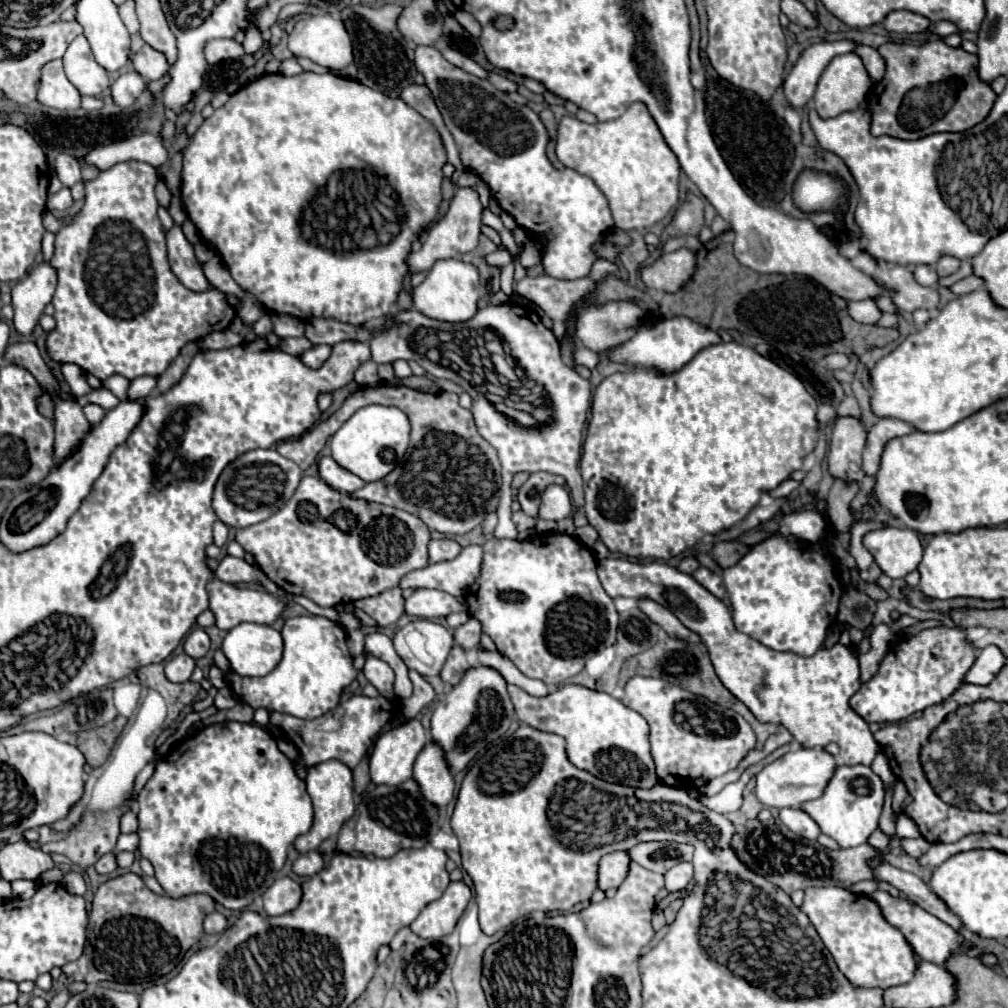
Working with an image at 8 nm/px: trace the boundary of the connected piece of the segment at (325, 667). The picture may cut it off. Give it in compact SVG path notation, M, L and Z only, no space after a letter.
M292 616L284 620L280 634L284 640L280 664L262 678L232 674L230 688L252 708L266 708L308 720L326 714L338 704L340 692L356 678L352 656L346 648L346 630L326 616Z

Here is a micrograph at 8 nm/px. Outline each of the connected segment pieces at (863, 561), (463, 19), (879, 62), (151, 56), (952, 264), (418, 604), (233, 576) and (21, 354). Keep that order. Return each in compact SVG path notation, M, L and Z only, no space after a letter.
M856 524L856 526L854 526L854 532L852 532L852 538L850 538L850 546L848 546L850 554L854 556L854 560L858 562L860 568L868 568L868 566L872 564L872 560L874 560L872 554L862 546L862 536L864 536L866 528L870 528L870 526Z
M458 10L454 16L456 16L456 20L462 24L462 28L464 28L470 36L474 36L474 38L478 38L478 36L480 36L480 24L474 20L474 16L472 16L472 14Z
M858 46L854 52L860 56L864 66L870 70L872 82L878 82L884 76L884 60L878 56L878 50L870 46Z
M144 44L132 58L132 68L144 76L146 80L158 80L162 74L168 72L168 64L166 58L162 56L162 52L152 50L148 44Z
M942 256L938 262L936 262L936 272L938 276L950 276L954 272L958 272L960 268L960 260L954 258L954 256Z
M420 588L406 600L406 614L418 618L442 618L462 610L466 610L466 604L442 590Z
M224 556L216 568L216 578L220 578L222 582L228 584L258 584L264 586L270 594L276 596L284 596L286 592L282 592L282 588L278 588L256 564L248 564L244 558L234 558L234 556Z
M34 342L10 344L10 346L6 348L4 358L6 358L6 362L16 364L16 366L28 370L28 372L44 386L44 390L48 390L48 392L58 392L60 386L58 386L56 378L52 376L48 364L44 362L44 358L42 358L42 354L40 354L40 350L36 348Z

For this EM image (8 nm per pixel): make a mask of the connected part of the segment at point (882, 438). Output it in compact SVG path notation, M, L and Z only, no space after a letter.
M880 418L868 432L866 448L864 448L864 458L862 466L866 474L876 474L880 466L880 456L884 450L884 444L896 436L912 434L916 428L910 426L908 422L902 422L898 418Z

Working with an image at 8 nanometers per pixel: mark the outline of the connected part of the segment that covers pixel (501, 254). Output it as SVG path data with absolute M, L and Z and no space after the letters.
M496 250L494 254L490 254L490 256L486 256L486 260L488 260L488 264L494 264L494 266L498 268L503 268L509 263L512 262L513 256L509 250Z

